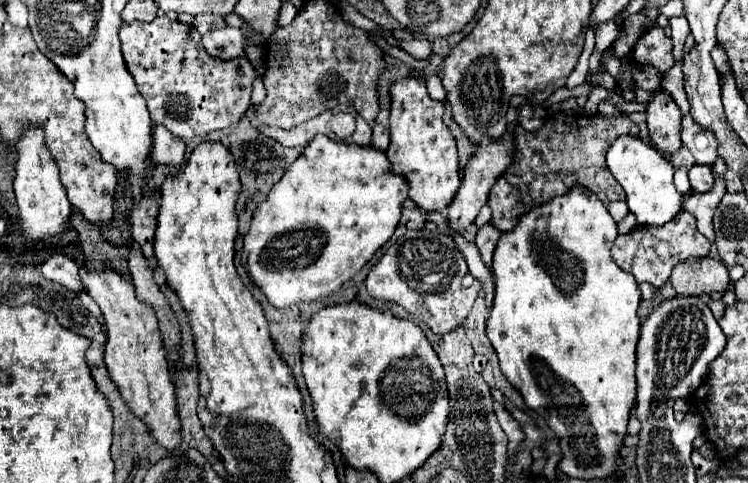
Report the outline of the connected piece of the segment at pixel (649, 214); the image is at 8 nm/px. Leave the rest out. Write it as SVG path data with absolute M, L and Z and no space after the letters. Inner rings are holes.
M620 135L606 155L608 169L614 179L626 191L626 201L630 211L636 215L638 225L664 225L682 211L682 195L676 191L672 183L674 167L672 163L660 155L650 143L642 141L638 135Z

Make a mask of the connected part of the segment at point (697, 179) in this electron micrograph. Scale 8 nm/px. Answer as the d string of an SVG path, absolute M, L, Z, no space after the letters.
M696 163L688 171L688 175L690 175L690 185L694 191L704 193L704 191L710 191L714 187L714 171L710 165L698 165Z

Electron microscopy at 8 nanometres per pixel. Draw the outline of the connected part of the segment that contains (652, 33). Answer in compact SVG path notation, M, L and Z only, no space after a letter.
M650 27L642 33L642 37L638 39L638 43L634 45L632 57L636 59L636 63L646 63L646 65L654 65L656 69L660 69L662 73L666 73L668 69L672 69L674 59L672 59L672 39L664 35L662 27Z

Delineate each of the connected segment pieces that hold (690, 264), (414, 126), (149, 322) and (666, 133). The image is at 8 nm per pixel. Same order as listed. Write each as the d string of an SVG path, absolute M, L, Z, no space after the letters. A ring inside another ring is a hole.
M712 257L700 259L686 259L672 269L670 283L678 295L700 295L712 291L724 291L730 283L728 269L722 261Z
M406 77L390 85L390 147L386 157L392 163L392 171L402 175L410 187L410 199L424 211L442 211L450 205L452 195L460 187L460 167L456 155L456 141L452 131L444 123L444 103L434 101L426 91L424 77Z
M80 267L80 279L88 295L102 309L102 315L108 327L108 343L106 343L104 361L108 365L112 381L116 383L116 387L120 387L120 393L126 399L130 411L138 415L152 429L154 439L166 449L178 447L180 419L176 413L174 383L170 377L166 349L164 349L158 321L152 307L136 299L134 283L126 275L118 273L116 269L88 271L86 267Z
M664 89L652 91L652 97L646 103L648 131L652 145L666 157L680 149L680 109Z

